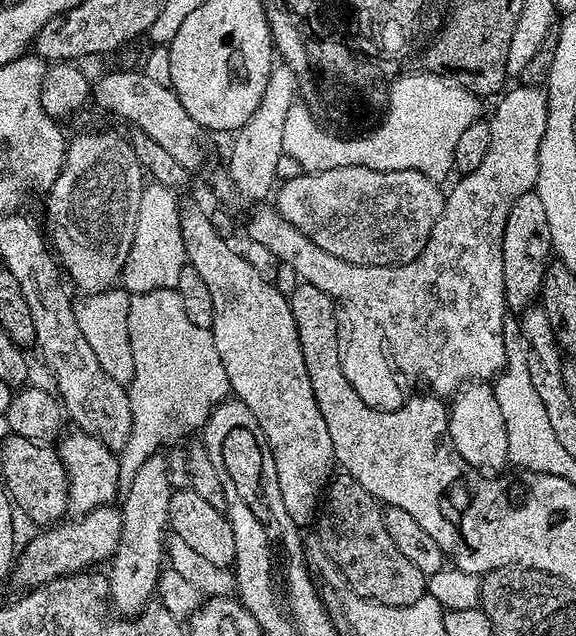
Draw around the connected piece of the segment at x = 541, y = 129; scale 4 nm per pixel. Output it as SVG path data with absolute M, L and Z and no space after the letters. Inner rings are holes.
M529 84L523 85L522 88L511 88L500 97L502 100L498 102L497 109L493 112L493 120L488 121L491 142L487 146L487 155L484 156L483 162L479 162L479 166L475 166L473 172L464 173L460 177L461 181L453 189L448 189L443 214L439 218L439 222L435 222L435 230L431 230L431 238L427 238L427 246L423 246L419 258L415 258L403 266L359 266L351 262L343 262L339 258L327 254L325 250L319 250L319 246L315 246L298 228L291 226L289 222L284 220L277 212L276 207L273 206L269 206L269 208L261 208L265 206L254 207L257 209L250 214L249 221L245 224L244 235L248 239L267 246L267 250L271 250L271 254L275 254L275 258L284 267L286 264L287 267L293 268L294 274L298 276L296 278L298 281L323 290L323 294L327 294L333 300L339 321L339 343L341 345L341 369L343 374L347 378L347 382L351 382L355 394L359 394L359 398L363 398L363 402L367 406L377 408L381 412L389 413L391 410L400 408L414 391L413 383L416 380L422 380L429 387L426 389L432 395L438 398L449 398L462 386L470 382L492 381L505 369L505 338L507 335L505 312L507 313L507 305L505 303L505 287L503 286L503 230L507 226L507 214L511 214L511 206L515 202L515 198L534 191L537 182L539 146L545 133L547 110L549 109L548 95L542 89L540 92L539 89L532 88Z

